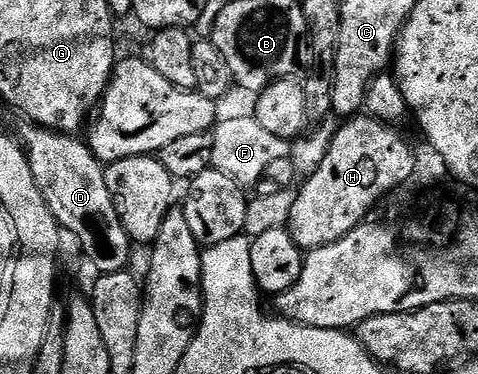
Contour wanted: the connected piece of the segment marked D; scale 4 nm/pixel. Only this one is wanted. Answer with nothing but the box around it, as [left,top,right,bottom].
[20,123,132,274]

